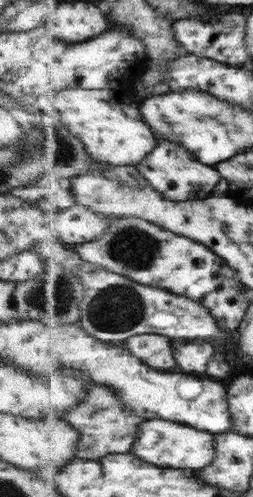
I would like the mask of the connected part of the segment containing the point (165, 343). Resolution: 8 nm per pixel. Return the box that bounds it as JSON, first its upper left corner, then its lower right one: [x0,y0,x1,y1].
[126,334,176,371]

